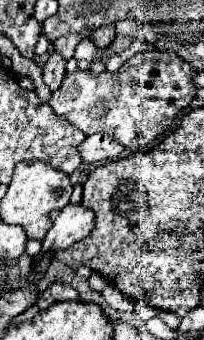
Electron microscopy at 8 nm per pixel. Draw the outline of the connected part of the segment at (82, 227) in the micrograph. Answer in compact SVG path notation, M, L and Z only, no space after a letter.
M67 205L61 211L53 211L49 217L53 219L53 227L43 239L43 249L33 257L35 263L47 253L71 247L75 241L87 237L93 229L93 211L83 205Z

